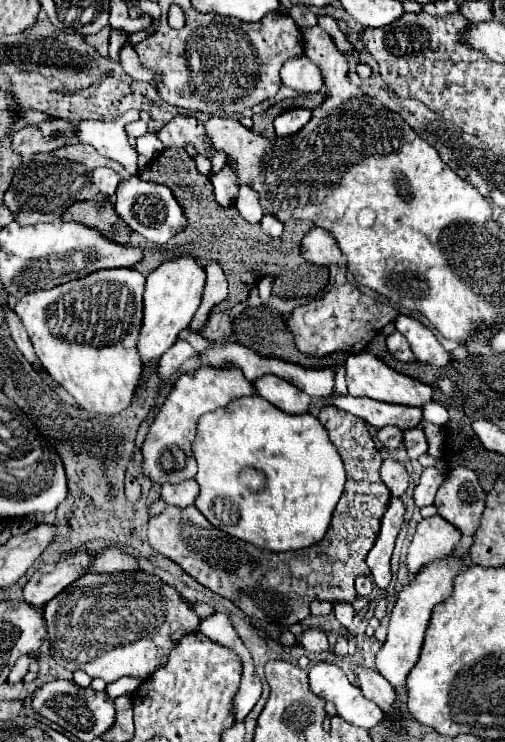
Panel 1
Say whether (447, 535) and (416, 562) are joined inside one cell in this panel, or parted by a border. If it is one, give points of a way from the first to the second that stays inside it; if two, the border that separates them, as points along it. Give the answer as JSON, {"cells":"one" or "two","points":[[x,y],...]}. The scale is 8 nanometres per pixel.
{"cells":"one","points":[[428,547]]}

